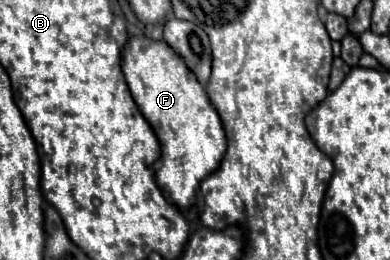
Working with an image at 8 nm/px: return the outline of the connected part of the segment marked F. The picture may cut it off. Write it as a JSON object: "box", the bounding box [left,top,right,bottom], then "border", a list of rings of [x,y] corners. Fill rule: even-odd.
{"box":[122,37,226,211],"border":[[[130,37],[130,41],[126,43],[126,47],[122,51],[122,71],[126,75],[130,93],[136,101],[138,109],[142,111],[146,121],[152,125],[152,129],[160,141],[160,147],[162,147],[162,159],[154,167],[154,179],[168,203],[172,203],[172,205],[176,203],[176,207],[180,211],[188,211],[196,201],[196,191],[198,191],[200,183],[208,175],[218,171],[218,167],[224,159],[226,133],[224,133],[222,121],[220,121],[216,109],[212,107],[204,87],[198,83],[196,75],[186,67],[186,63],[164,41],[152,41],[148,37]]]}

